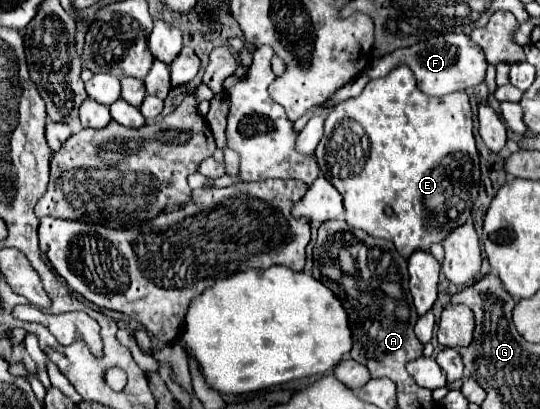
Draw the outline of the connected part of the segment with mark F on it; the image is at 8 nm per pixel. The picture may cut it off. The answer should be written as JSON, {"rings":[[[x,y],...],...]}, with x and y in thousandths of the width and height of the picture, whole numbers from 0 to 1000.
{"rings":[[[819,83],[819,88],[807,88],[800,98],[785,98],[778,108],[759,112],[759,117],[741,117],[741,122],[730,122],[726,132],[719,132],[719,137],[689,147],[681,156],[678,181],[685,191],[715,186],[741,152],[752,156],[767,176],[778,220],[789,225],[793,235],[822,235],[822,230],[833,230],[833,225],[878,215],[896,196],[900,166],[904,166],[896,122],[889,112],[874,108],[870,88],[863,88],[863,83]]]}

